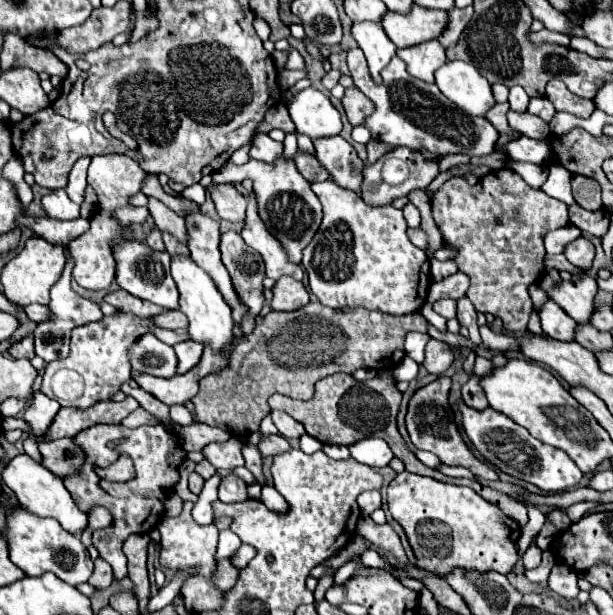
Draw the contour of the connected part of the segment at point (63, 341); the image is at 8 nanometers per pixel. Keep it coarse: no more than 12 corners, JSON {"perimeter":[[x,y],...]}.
{"perimeter":[[74,259],[52,286],[54,318],[34,330],[36,354],[66,358],[70,332],[100,320],[98,304],[71,288]]}

